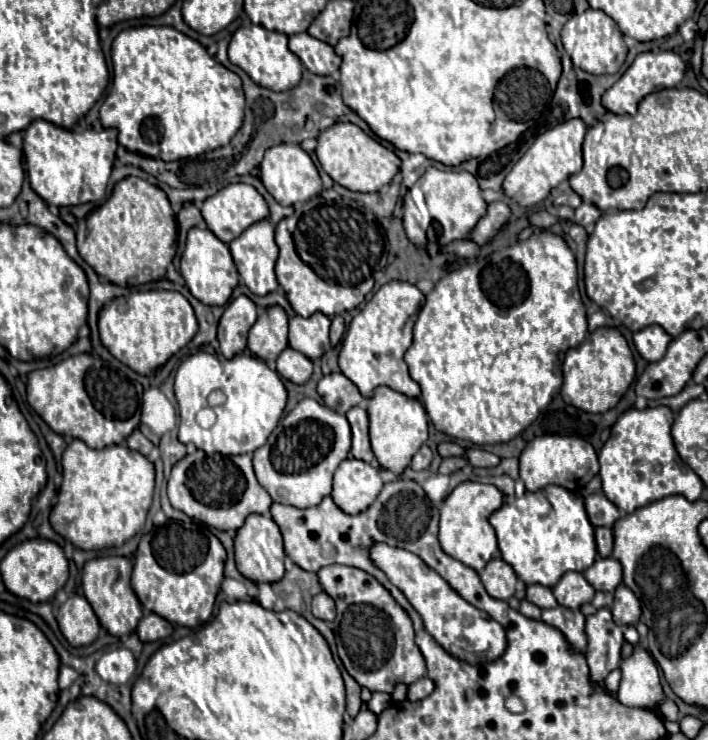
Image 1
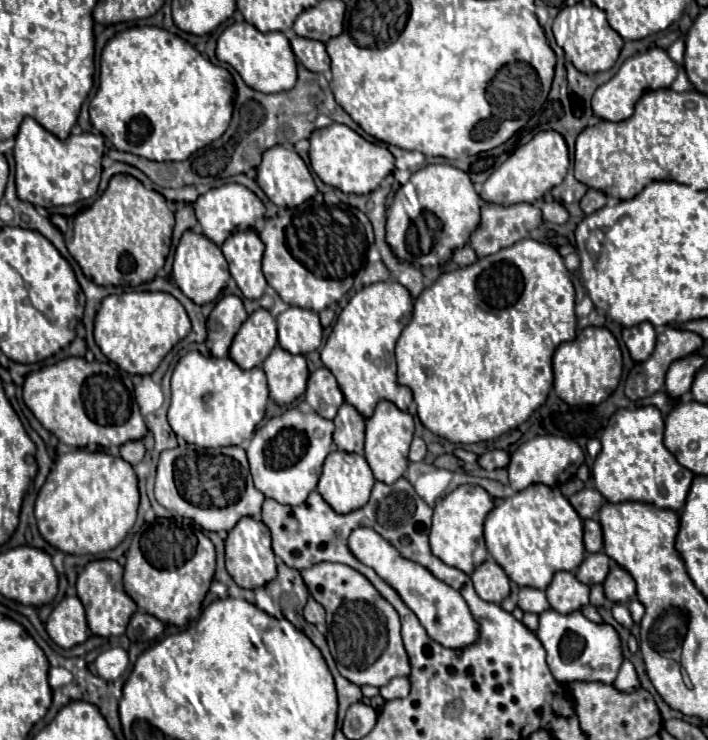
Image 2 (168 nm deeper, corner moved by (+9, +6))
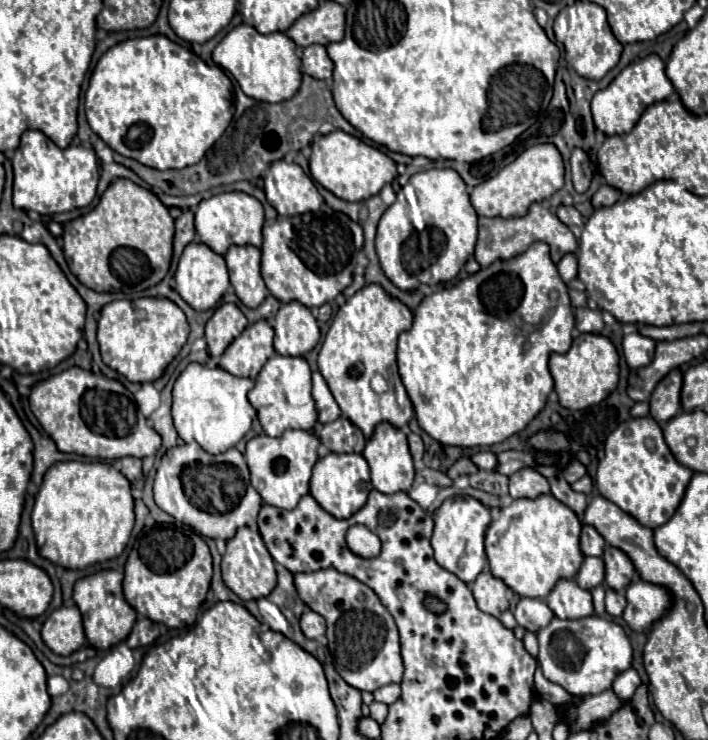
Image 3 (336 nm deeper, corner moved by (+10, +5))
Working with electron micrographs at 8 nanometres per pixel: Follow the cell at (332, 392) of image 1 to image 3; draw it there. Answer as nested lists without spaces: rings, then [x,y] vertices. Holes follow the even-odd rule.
[[[313,372],[313,400],[315,400],[315,410],[317,410],[317,420],[321,424],[333,422],[341,416],[341,410],[325,382],[325,378],[321,376],[321,372]]]

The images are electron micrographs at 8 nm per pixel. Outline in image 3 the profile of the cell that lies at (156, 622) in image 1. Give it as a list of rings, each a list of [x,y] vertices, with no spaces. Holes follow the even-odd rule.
[[[139,616],[131,634],[127,636],[129,648],[139,648],[139,646],[149,646],[159,638],[159,624],[151,622],[145,616]]]

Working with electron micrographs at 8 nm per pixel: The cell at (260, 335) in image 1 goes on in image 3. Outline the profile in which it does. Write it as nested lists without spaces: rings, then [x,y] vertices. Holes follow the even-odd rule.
[[[267,320],[249,324],[241,336],[237,336],[225,354],[221,356],[219,366],[233,376],[257,378],[263,364],[275,354],[273,350],[273,328]]]

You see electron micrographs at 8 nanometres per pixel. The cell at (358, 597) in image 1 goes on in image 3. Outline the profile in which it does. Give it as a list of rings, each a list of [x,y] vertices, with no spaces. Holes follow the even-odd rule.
[[[335,568],[297,574],[295,586],[301,600],[327,620],[333,664],[347,684],[357,690],[375,692],[385,684],[401,682],[403,660],[399,652],[399,632],[393,616],[369,586]]]

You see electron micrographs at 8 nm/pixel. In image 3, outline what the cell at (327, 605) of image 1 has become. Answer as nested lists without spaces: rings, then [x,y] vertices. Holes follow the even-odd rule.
[[[307,608],[303,612],[303,616],[301,616],[301,630],[303,630],[303,634],[307,638],[315,640],[315,638],[319,638],[319,636],[325,634],[325,618],[321,614],[317,614],[317,612],[313,612],[313,610]]]

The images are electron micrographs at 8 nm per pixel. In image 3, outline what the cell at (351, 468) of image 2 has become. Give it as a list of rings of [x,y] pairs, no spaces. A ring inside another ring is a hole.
[[[327,454],[321,458],[311,476],[311,496],[335,518],[349,518],[353,516],[367,500],[369,492],[373,490],[371,478],[369,478],[369,466],[367,460],[361,454]]]

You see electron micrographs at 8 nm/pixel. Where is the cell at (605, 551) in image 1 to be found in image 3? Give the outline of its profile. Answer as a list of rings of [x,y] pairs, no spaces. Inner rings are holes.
[[[585,524],[581,530],[581,550],[585,556],[603,556],[605,550],[603,536],[589,524]]]

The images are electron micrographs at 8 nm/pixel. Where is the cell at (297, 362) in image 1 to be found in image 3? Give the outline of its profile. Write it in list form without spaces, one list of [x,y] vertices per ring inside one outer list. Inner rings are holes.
[[[273,354],[261,368],[261,372],[255,380],[255,388],[249,392],[249,402],[255,406],[263,432],[269,436],[283,434],[289,428],[313,430],[313,426],[317,422],[317,412],[313,410],[311,368],[307,364],[307,360]]]

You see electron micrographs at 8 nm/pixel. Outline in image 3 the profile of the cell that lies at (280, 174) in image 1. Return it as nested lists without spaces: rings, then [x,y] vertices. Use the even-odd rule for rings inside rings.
[[[271,162],[263,182],[265,196],[279,214],[305,214],[319,210],[319,206],[323,204],[323,198],[317,192],[313,180],[295,162]]]

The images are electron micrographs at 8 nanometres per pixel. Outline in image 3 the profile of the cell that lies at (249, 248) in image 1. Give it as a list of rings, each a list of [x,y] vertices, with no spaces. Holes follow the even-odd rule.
[[[249,244],[231,246],[225,254],[225,260],[227,260],[235,294],[247,308],[257,308],[269,294],[259,272],[259,262],[261,262],[259,248]]]

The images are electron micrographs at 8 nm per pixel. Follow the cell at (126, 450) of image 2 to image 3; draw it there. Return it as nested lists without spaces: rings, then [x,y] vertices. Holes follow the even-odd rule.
[[[125,456],[119,460],[119,470],[133,482],[139,474],[141,474],[141,460],[135,458],[135,456]]]

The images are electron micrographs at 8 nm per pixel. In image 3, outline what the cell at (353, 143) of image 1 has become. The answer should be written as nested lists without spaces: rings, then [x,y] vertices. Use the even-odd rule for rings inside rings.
[[[335,130],[325,136],[317,134],[313,138],[309,168],[311,168],[311,176],[323,188],[333,192],[337,198],[349,202],[363,202],[365,198],[379,194],[379,190],[397,176],[395,162],[387,154],[343,130]]]

